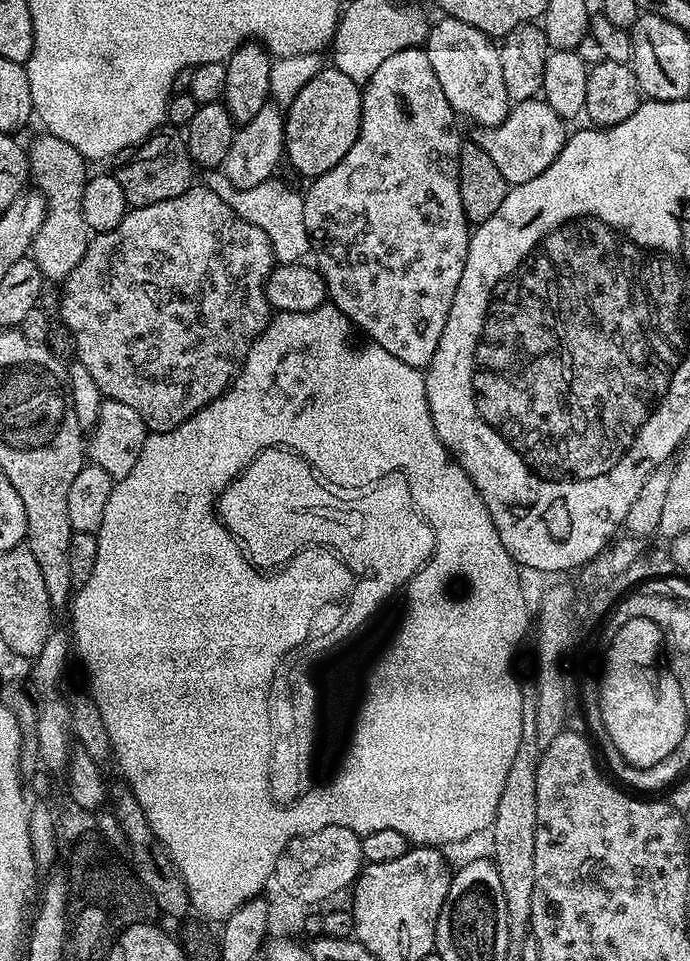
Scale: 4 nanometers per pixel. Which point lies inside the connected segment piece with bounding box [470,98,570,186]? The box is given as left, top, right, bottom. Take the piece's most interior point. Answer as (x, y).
(524, 144)

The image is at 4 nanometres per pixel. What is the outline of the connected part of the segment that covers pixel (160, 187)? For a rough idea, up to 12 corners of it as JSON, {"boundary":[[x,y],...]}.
{"boundary":[[149,135],[114,172],[132,208],[186,194],[185,137]]}

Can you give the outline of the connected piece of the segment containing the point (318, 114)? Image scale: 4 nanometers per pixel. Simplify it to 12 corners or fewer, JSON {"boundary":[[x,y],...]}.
{"boundary":[[326,66],[284,118],[284,156],[326,174],[358,138],[361,85]]}

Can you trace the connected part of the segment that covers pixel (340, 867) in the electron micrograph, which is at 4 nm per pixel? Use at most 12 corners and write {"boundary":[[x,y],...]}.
{"boundary":[[350,827],[295,836],[275,863],[275,887],[316,906],[360,875]]}

